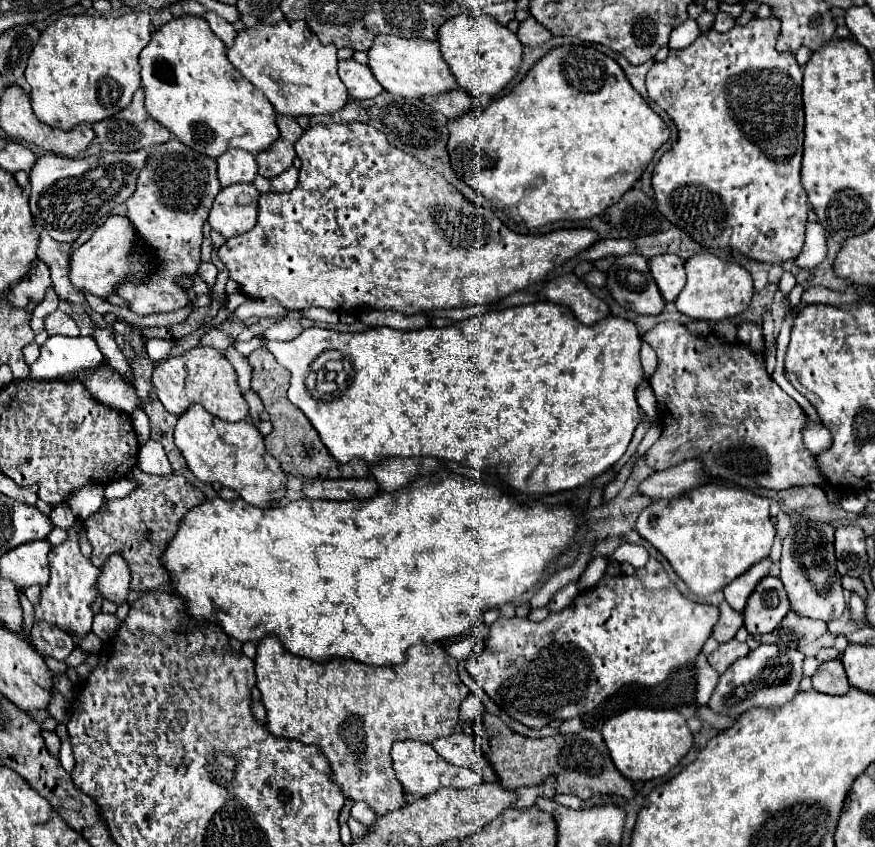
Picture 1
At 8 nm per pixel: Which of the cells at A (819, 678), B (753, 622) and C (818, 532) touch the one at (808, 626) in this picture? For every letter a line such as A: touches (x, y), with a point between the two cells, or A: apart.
A: apart
B: touches (774, 628)
C: touches (808, 616)

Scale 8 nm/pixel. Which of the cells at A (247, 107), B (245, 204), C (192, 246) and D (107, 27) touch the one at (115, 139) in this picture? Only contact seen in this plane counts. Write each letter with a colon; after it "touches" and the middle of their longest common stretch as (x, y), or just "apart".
A: touches (152, 116)
B: apart
C: touches (159, 143)
D: touches (119, 111)

